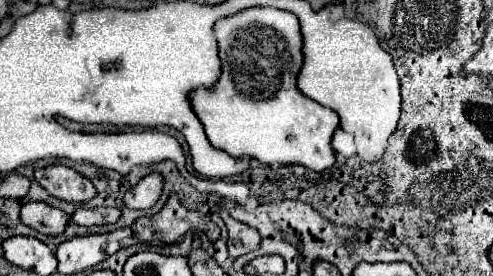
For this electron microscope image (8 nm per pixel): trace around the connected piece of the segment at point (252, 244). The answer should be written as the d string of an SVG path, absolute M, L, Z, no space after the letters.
M221 211L221 219L229 229L229 259L237 259L249 251L255 251L261 245L261 235L253 227L239 223L227 211Z

